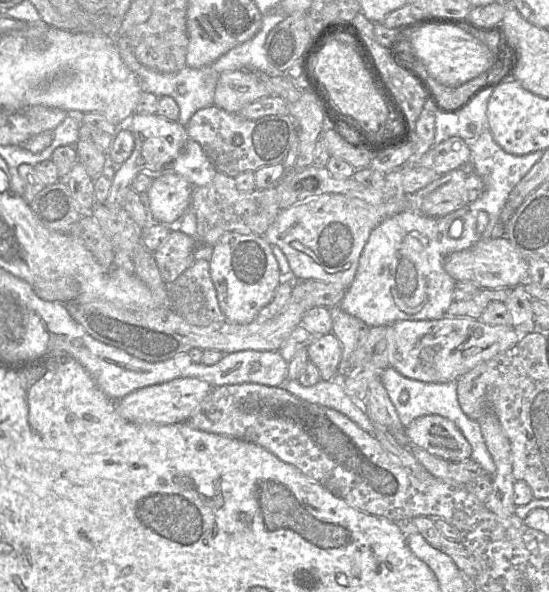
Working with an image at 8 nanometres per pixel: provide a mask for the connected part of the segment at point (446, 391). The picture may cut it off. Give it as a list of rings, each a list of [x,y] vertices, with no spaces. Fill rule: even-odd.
[[[391,367],[380,372],[380,379],[404,428],[414,419],[426,415],[440,415],[452,421],[472,448],[470,459],[478,463],[489,476],[495,474],[496,466],[486,447],[478,421],[470,419],[460,408],[457,398],[457,381],[426,383],[404,377]]]

